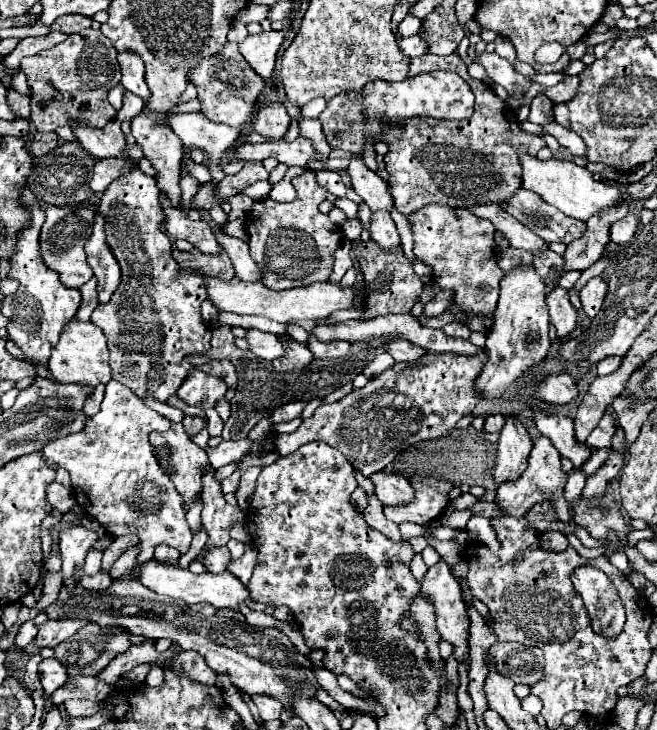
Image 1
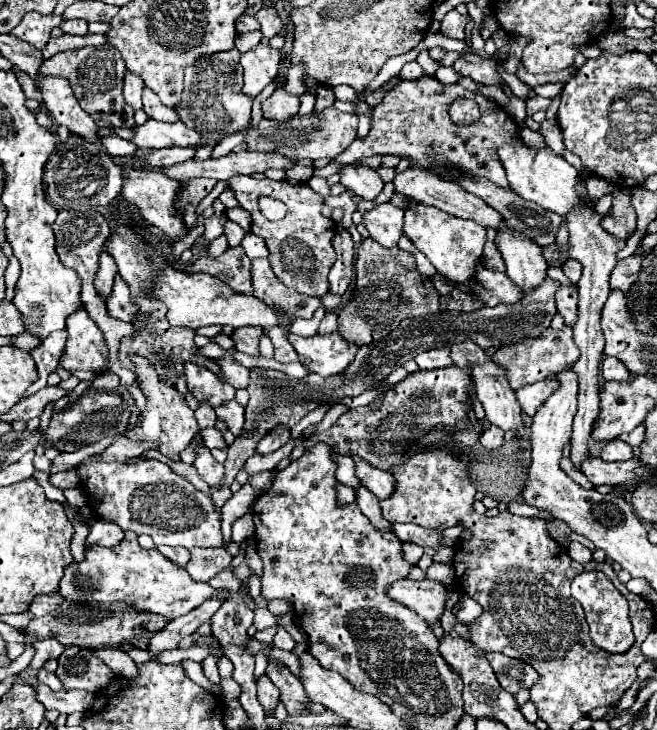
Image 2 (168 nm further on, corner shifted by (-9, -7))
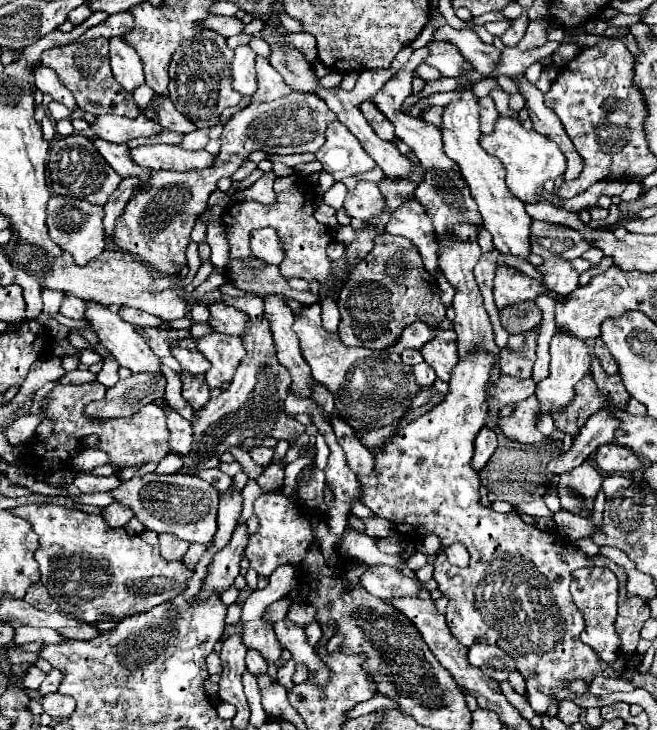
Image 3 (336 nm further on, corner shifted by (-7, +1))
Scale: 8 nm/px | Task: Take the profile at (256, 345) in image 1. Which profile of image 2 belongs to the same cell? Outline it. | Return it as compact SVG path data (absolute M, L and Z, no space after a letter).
M243 326L231 334L231 340L235 342L235 348L239 352L245 352L245 354L251 354L257 358L261 334L263 334L263 330L259 330L259 326Z

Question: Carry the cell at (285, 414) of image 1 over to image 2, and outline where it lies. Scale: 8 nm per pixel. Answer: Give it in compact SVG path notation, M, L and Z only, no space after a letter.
M281 426L281 428L273 430L271 434L267 434L265 438L261 438L255 452L259 452L259 454L271 454L271 452L279 450L287 440L289 440L289 430Z

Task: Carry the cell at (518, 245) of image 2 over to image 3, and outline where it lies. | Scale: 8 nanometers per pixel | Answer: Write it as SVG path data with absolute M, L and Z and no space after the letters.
M461 84L457 90L461 92L459 98L455 98L451 104L447 104L443 112L443 144L445 144L445 154L455 160L461 168L463 178L467 180L471 194L479 206L479 212L483 216L483 228L491 232L493 244L501 254L517 256L521 260L527 260L531 256L531 218L525 212L525 204L513 196L507 190L505 184L505 168L497 158L489 156L481 144L479 144L479 108L477 108L477 98L469 92L471 84Z

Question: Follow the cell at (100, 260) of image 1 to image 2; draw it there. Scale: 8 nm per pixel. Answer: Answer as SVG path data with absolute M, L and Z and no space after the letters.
M119 274L115 276L113 296L107 300L107 312L109 316L123 320L123 322L133 322L139 314L139 304L131 298L131 290Z

